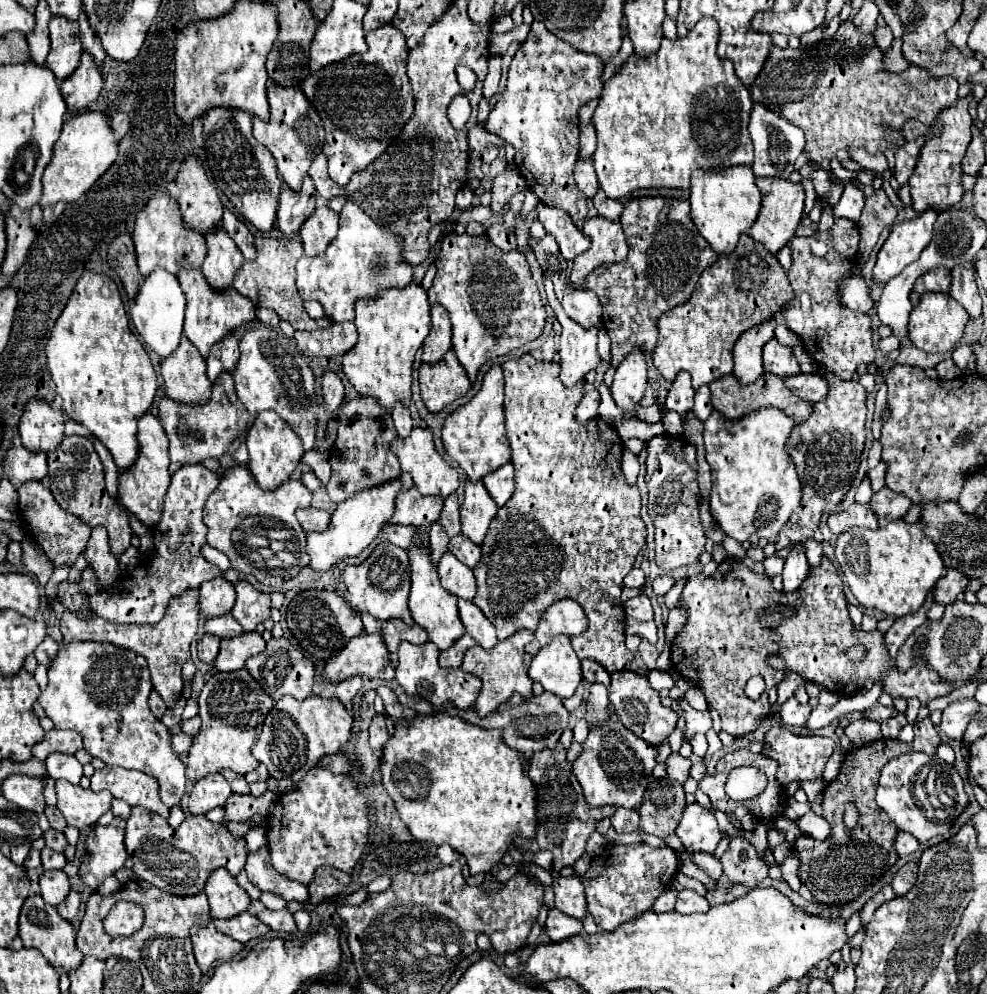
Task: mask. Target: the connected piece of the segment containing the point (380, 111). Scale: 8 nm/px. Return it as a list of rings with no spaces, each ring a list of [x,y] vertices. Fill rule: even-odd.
[[[381,26],[367,36],[369,50],[355,58],[345,58],[337,66],[327,66],[311,74],[301,84],[303,94],[323,120],[323,154],[329,160],[329,176],[337,184],[347,184],[353,172],[363,170],[381,156],[401,132],[413,112],[413,92],[405,72],[407,46],[405,36],[395,26]]]

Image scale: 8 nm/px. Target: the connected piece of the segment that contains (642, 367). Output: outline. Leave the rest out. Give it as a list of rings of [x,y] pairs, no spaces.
[[[633,352],[621,362],[615,372],[611,394],[623,412],[635,412],[647,390],[647,364],[645,354]]]

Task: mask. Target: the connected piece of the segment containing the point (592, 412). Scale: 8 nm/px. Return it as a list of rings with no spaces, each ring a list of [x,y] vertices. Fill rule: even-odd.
[[[595,388],[585,390],[585,394],[575,410],[575,420],[579,424],[585,424],[585,422],[597,418],[597,406],[599,406],[599,392]]]

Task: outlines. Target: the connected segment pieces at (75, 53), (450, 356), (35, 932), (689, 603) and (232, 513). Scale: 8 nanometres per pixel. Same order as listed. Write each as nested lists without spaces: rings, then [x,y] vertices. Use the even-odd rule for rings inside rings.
[[[51,18],[51,52],[47,58],[47,68],[55,74],[61,82],[69,78],[75,68],[79,66],[81,58],[81,40],[79,40],[79,26],[65,22],[65,18]]]
[[[451,350],[441,362],[419,366],[419,384],[421,398],[429,412],[441,412],[453,400],[465,396],[471,388],[463,366],[457,362],[457,356]]]
[[[39,894],[29,896],[21,908],[19,936],[21,936],[25,948],[39,950],[49,960],[49,964],[53,968],[57,968],[59,974],[69,974],[83,962],[83,952],[79,952],[75,946],[75,930],[73,930],[71,922],[61,918],[59,912],[55,910],[55,906],[45,904]]]
[[[823,558],[823,564],[811,570],[801,590],[791,594],[767,588],[761,588],[761,594],[755,590],[751,594],[751,570],[731,566],[731,574],[715,578],[715,586],[685,586],[679,602],[687,610],[687,622],[671,644],[671,664],[683,678],[701,688],[707,706],[719,712],[723,730],[733,736],[751,732],[759,718],[769,714],[767,692],[753,702],[745,696],[743,688],[751,676],[763,676],[769,688],[777,686],[779,672],[767,666],[767,656],[773,652],[785,658],[787,672],[795,672],[807,682],[821,684],[837,696],[853,696],[863,690],[869,678],[881,684],[891,698],[917,698],[921,704],[955,690],[955,686],[947,686],[935,670],[921,666],[921,662],[907,672],[899,672],[891,666],[879,630],[853,630],[841,578],[829,558]],[[855,644],[863,644],[867,654],[861,662],[853,664],[845,652]]]
[[[233,466],[223,474],[219,486],[205,502],[203,522],[209,528],[207,542],[213,548],[225,552],[235,570],[255,576],[265,586],[281,588],[285,580],[295,578],[301,572],[301,568],[309,564],[309,556],[305,552],[305,530],[295,518],[295,510],[309,508],[309,504],[311,504],[311,492],[303,486],[301,480],[289,480],[285,482],[285,486],[281,486],[281,490],[265,492],[257,486],[257,482],[253,482],[253,476],[247,472],[245,466]]]

